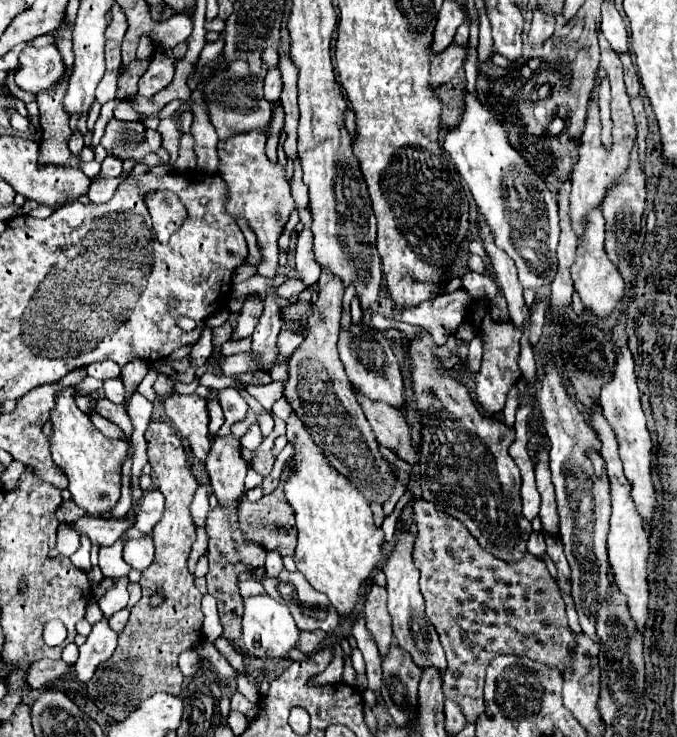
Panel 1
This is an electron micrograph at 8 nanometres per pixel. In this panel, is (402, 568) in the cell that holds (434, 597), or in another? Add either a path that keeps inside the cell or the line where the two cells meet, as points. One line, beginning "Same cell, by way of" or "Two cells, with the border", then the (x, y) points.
Two cells, with the border (416, 538), (413, 560), (415, 566), (420, 570), (420, 589), (425, 599), (425, 614), (439, 635), (447, 659), (447, 667), (444, 675), (442, 675)

